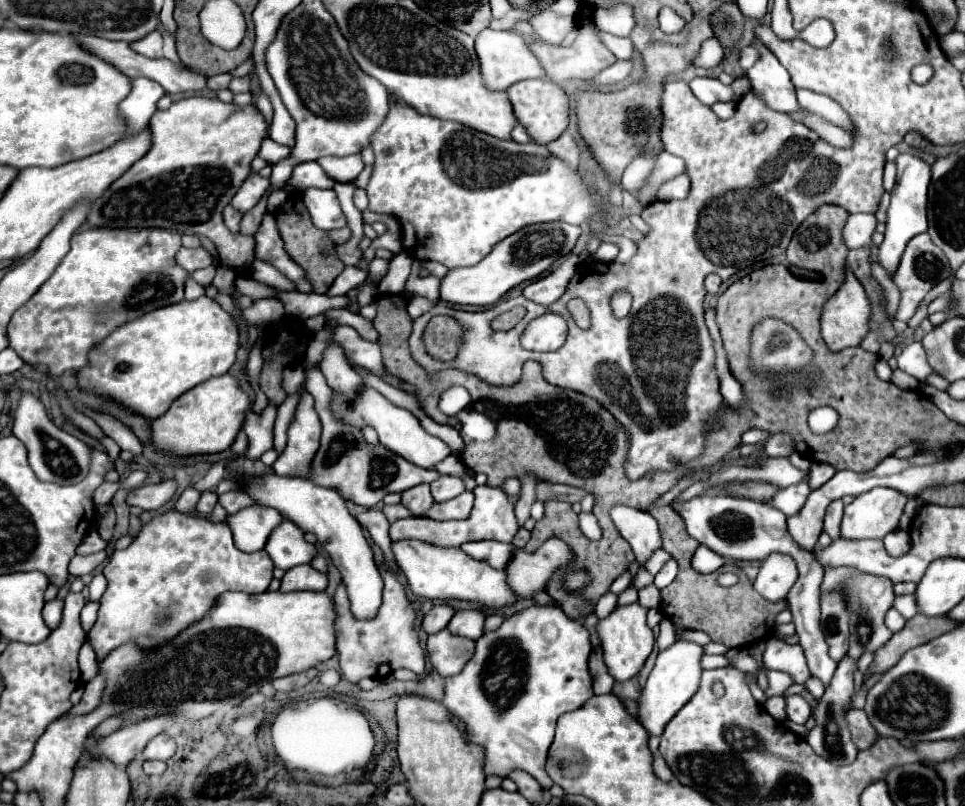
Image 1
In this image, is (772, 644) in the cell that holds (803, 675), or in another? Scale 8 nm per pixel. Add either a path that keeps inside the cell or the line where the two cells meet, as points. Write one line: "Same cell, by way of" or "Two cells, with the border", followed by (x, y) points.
Same cell, by way of (805, 670), (772, 658)

